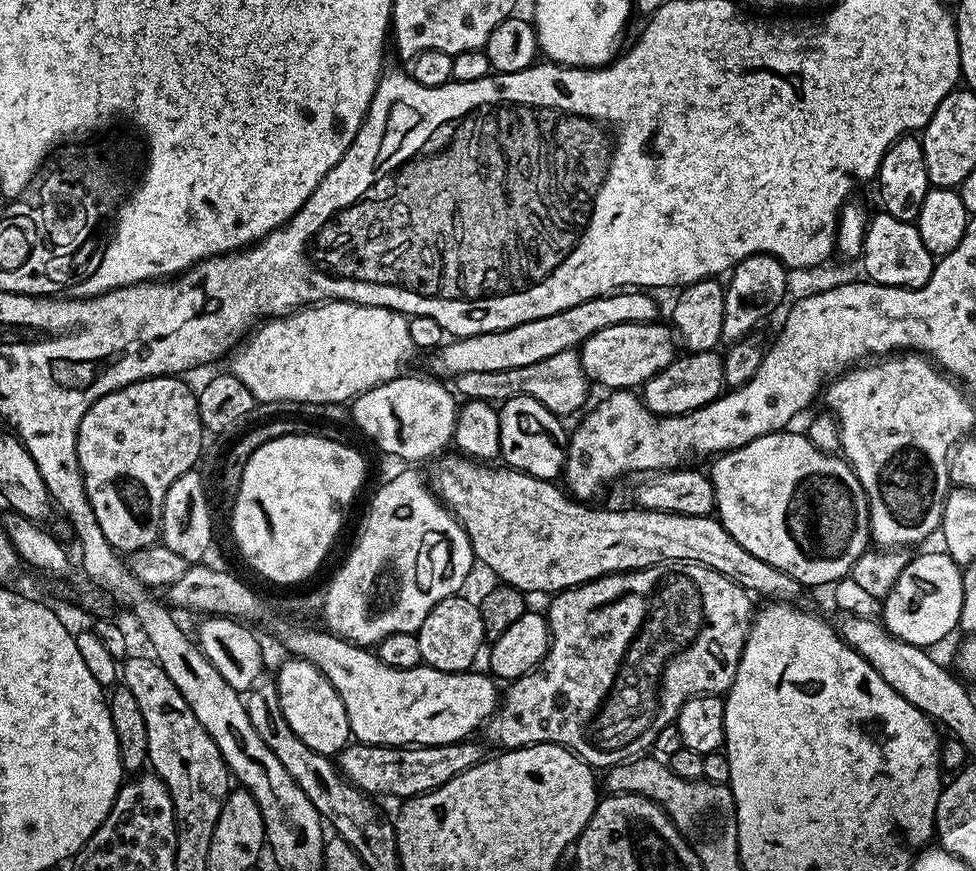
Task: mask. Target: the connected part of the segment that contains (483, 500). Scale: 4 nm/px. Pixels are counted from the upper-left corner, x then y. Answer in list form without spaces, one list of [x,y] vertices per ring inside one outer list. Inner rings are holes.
[[[463,454],[455,455],[445,455],[439,461],[441,464],[433,470],[432,480],[430,476],[433,493],[464,527],[473,557],[479,563],[481,560],[497,576],[497,581],[509,584],[525,594],[565,592],[567,588],[577,588],[579,584],[597,580],[599,576],[610,576],[614,572],[637,572],[639,568],[677,562],[705,564],[710,570],[718,570],[718,574],[741,584],[746,591],[757,597],[783,598],[792,602],[802,592],[801,584],[790,574],[762,562],[762,558],[754,558],[746,546],[738,546],[738,542],[734,542],[732,535],[715,515],[687,516],[639,506],[591,508],[591,503],[573,498],[559,483],[539,480],[507,466],[481,466]]]

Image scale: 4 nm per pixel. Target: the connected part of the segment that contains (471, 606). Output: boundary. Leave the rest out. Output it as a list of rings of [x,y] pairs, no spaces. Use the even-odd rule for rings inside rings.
[[[457,594],[438,602],[430,614],[426,614],[426,622],[415,632],[418,638],[418,650],[421,661],[427,667],[437,668],[443,672],[467,672],[473,667],[476,655],[486,644],[482,614],[477,601],[467,600],[464,594]]]

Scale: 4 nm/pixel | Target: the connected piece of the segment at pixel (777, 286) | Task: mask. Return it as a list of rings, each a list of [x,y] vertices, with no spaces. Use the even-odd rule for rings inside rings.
[[[754,254],[746,258],[741,264],[731,269],[730,277],[732,281],[727,281],[724,297],[726,298],[726,310],[724,311],[724,321],[722,322],[722,334],[720,335],[721,345],[729,346],[749,335],[753,331],[755,324],[760,324],[780,303],[784,300],[784,295],[788,292],[789,269],[784,267],[782,261],[774,258],[770,254]]]

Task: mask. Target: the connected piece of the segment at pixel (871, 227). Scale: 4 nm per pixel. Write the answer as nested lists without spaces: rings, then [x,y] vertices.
[[[877,211],[868,221],[864,235],[863,275],[874,284],[885,284],[895,288],[920,288],[930,278],[934,267],[934,258],[922,242],[915,223],[907,224],[894,218],[888,212]]]

